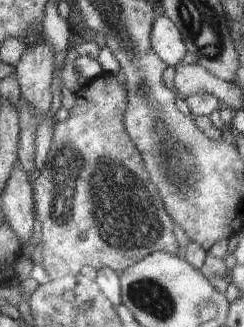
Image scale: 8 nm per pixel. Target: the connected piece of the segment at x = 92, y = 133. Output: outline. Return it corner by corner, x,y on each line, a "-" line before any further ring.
102,72
99,76
90,80
86,86
83,86
79,92
77,92
76,106
68,112
68,120
66,122
58,122
54,126
54,136
52,136
52,146
46,154
46,162
44,162
44,168
37,170
35,176
31,179
32,192
34,192
33,200
35,207
35,217
40,220
42,224
42,264
46,274
52,280
64,278
68,275
78,276
80,270
84,266
91,267
92,269
100,270
100,268
110,268
114,272
121,274
126,268
130,268
134,264
138,264
144,260
144,258
157,251
163,251
172,255
177,255
179,248
176,236
174,236
175,223
168,212
164,210
162,206
162,200
158,196
158,190
156,186
148,180
148,170
144,168
144,162
142,162
142,156
140,152
137,152
136,146
132,143
130,136
125,131
122,124
122,116
127,110
127,93
115,76
108,72

